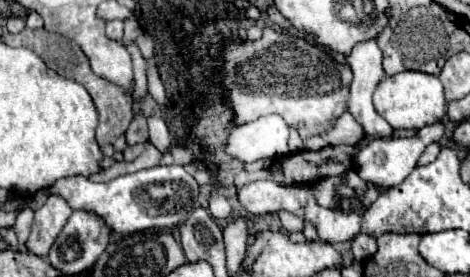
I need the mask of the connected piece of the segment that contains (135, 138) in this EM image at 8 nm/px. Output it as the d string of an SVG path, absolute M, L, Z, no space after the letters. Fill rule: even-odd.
M136 112L128 130L126 130L126 142L128 142L128 146L134 146L134 144L142 144L146 140L148 140L146 118L142 116L142 112Z

